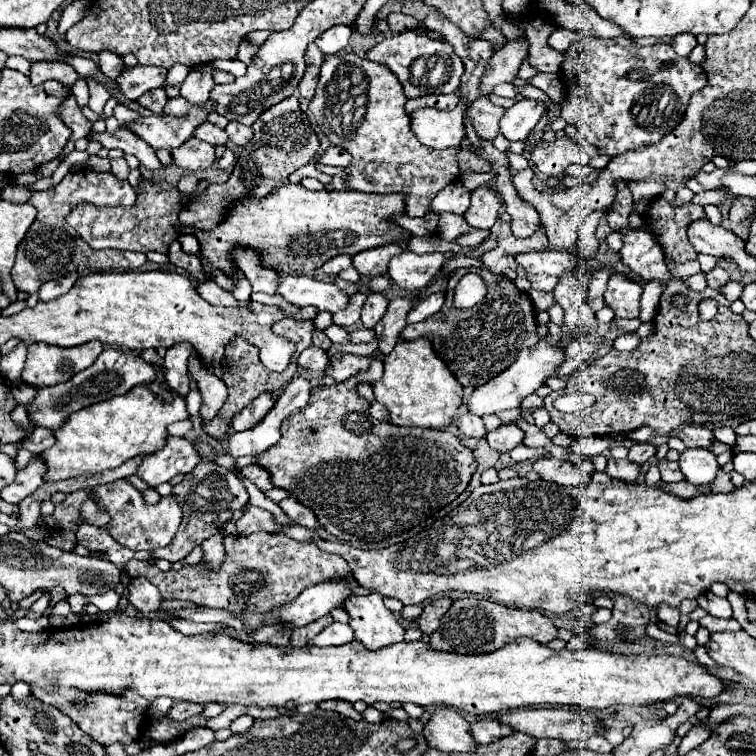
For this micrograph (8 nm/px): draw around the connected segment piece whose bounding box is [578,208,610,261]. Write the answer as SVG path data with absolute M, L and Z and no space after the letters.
M610 208L591 213L579 229L580 238L578 239L578 246L580 247L581 253L586 261L593 257L599 246L594 231L602 214L606 214L608 210L610 210Z

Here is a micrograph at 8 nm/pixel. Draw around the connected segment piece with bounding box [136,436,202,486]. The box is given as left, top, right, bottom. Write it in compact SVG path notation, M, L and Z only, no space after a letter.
M168 436L166 446L154 454L148 454L138 466L136 476L140 476L150 486L170 482L178 474L192 472L202 458L186 438Z

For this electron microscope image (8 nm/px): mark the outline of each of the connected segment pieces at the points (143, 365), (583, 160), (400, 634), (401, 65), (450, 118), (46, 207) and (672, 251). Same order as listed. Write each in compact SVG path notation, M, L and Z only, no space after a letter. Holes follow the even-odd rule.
M106 348L90 368L78 372L72 380L68 380L64 384L56 384L52 388L48 388L48 386L38 388L38 394L30 402L28 410L30 410L32 420L38 426L56 430L74 410L82 410L90 404L96 404L96 402L102 402L102 400L108 400L114 396L122 396L130 388L134 388L138 384L148 384L154 380L156 380L156 370L152 368L152 364L144 362L136 352L122 350L122 348Z
M556 138L554 142L540 140L532 150L532 164L544 176L560 176L570 164L588 164L590 156L572 138Z
M380 594L352 596L344 602L354 636L368 648L378 650L404 640L404 628L384 606Z
M406 30L378 42L364 56L388 66L400 80L406 98L420 98L426 94L452 94L460 86L460 78L464 74L462 60L454 54L454 48L446 40L432 40L414 30Z
M460 102L452 112L422 108L410 114L414 136L428 148L452 148L464 144L464 104Z
M76 170L68 172L64 180L44 192L34 192L28 198L28 204L32 204L38 214L34 224L30 226L24 242L18 246L16 262L12 266L12 280L16 284L18 292L38 292L38 286L52 278L60 278L72 270L88 272L88 270L138 270L146 262L146 254L140 252L120 252L120 250L94 250L76 234L72 226L66 224L66 216L72 210L72 206L78 206L80 202L92 202L96 206L130 206L136 202L136 192L128 182L120 182L112 174L100 174L94 170Z
M656 198L650 204L648 210L648 222L652 224L652 232L662 244L664 252L672 256L674 262L688 262L696 260L696 250L688 242L688 222L694 222L696 218L706 218L704 208L696 204L686 204L682 208L672 208L666 200ZM652 212L660 212L660 216L654 216Z

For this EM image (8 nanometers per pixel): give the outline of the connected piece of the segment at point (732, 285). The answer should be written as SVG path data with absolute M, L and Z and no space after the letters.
M726 282L726 284L720 288L720 292L722 292L730 302L734 302L734 300L740 298L742 288L744 288L744 284L740 284L740 282Z

